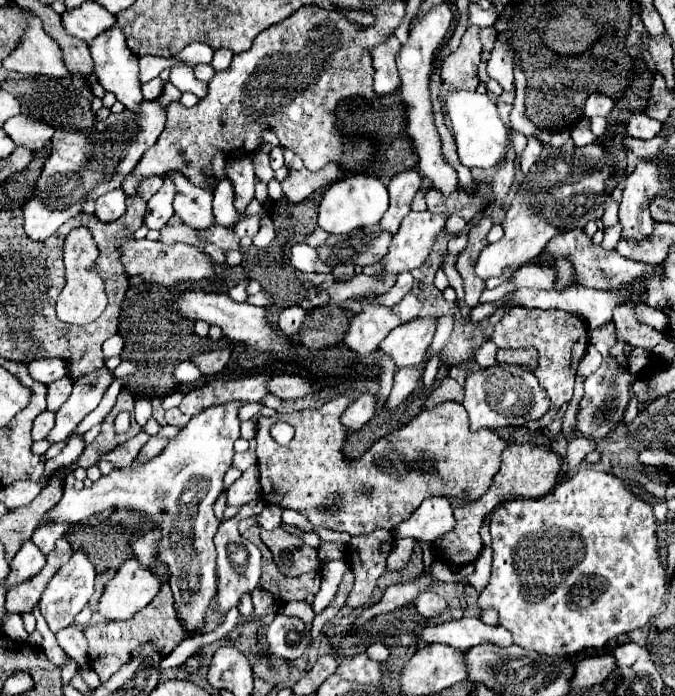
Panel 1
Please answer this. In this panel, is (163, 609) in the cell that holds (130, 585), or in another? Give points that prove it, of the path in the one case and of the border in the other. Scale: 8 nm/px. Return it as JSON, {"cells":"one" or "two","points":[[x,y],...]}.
{"cells":"two","points":[[100,619],[110,621],[131,619],[154,600],[154,597],[158,595],[163,585]]}

